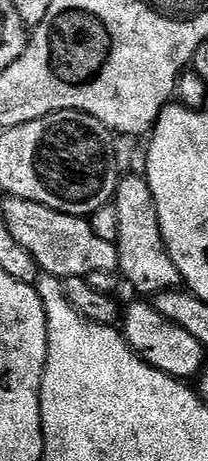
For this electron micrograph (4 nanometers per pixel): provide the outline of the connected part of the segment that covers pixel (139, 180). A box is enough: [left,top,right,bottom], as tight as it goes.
[115,172,182,296]

